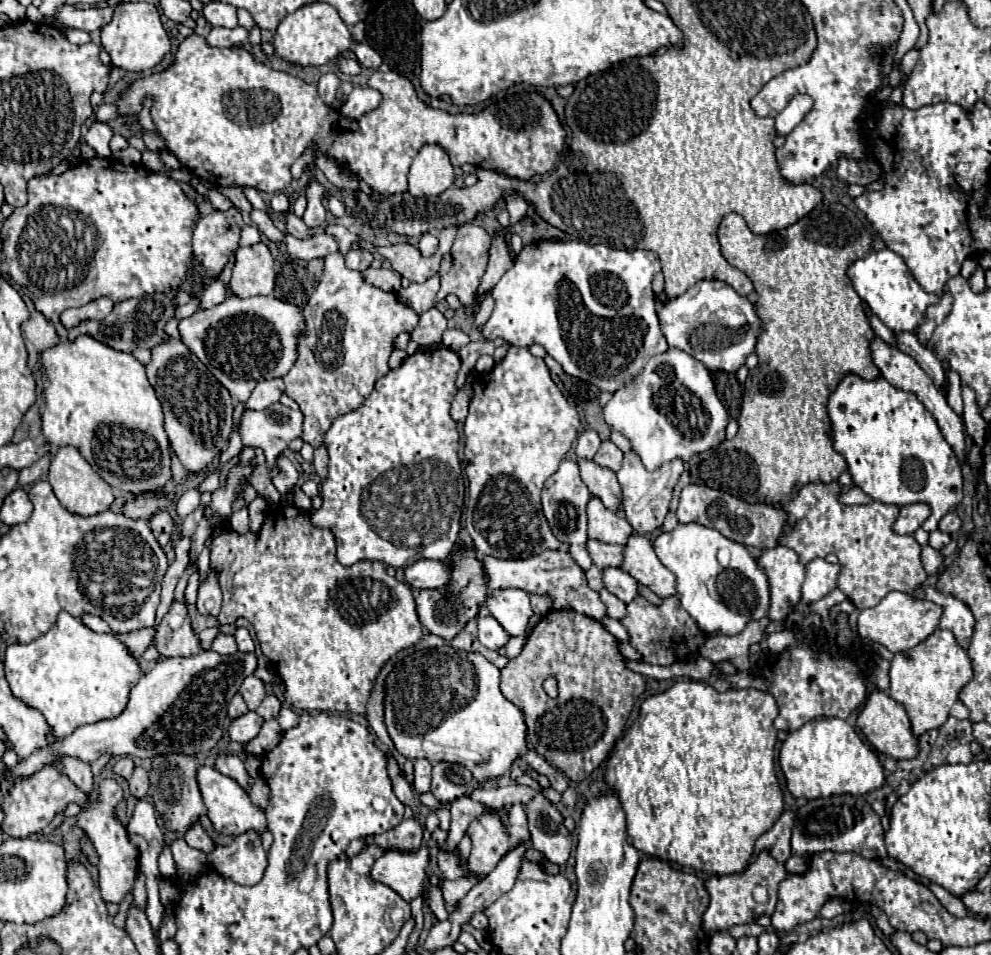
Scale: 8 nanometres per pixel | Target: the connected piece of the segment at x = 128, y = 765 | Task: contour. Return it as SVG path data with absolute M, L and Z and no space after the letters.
M127 756L117 758L117 760L113 762L113 772L119 774L123 780L129 780L129 778L131 778L133 768L135 768L135 762L133 762L131 758L127 758Z

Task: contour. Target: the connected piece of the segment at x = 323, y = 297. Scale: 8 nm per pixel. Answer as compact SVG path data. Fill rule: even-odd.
M339 252L324 258L321 284L301 308L305 328L297 344L297 360L283 376L285 394L291 396L303 416L303 440L313 448L323 444L333 420L357 410L371 394L375 382L389 372L387 360L393 340L401 332L417 328L419 314L399 302L395 292L385 292L367 284L357 270L349 270ZM321 340L321 354L317 350Z

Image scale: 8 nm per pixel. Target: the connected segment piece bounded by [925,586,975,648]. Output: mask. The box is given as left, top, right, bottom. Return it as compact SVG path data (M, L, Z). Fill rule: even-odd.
M925 586L925 596L927 596L927 600L943 606L943 616L941 616L939 626L951 630L961 648L969 648L969 642L973 636L973 626L975 626L975 618L971 614L971 610L957 598L939 594L933 586Z

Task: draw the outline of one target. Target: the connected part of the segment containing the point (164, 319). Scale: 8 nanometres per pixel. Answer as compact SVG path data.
M179 290L175 298L169 298L165 294L145 294L141 298L129 298L121 304L115 304L115 308L111 310L111 314L103 320L87 320L81 322L77 328L69 330L69 340L75 340L81 334L87 334L107 346L111 346L113 350L121 350L121 352L133 352L135 348L147 348L153 350L157 344L167 340L165 334L165 324L175 316L175 310L183 304L187 304L191 300L189 292Z

